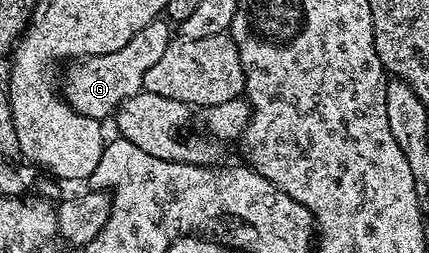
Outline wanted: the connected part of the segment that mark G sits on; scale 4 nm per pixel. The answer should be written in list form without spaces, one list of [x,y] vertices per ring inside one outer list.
[[[161,17],[150,21],[146,29],[138,29],[138,33],[134,33],[122,49],[114,49],[114,53],[85,55],[79,61],[69,62],[68,72],[62,75],[62,98],[78,113],[91,119],[104,121],[107,115],[108,118],[115,116],[127,99],[144,90],[146,73],[162,58],[162,53],[166,53],[166,45],[170,45],[173,38],[169,20]]]

